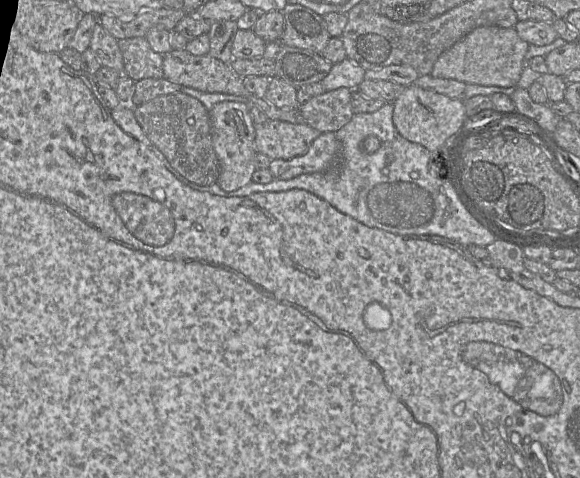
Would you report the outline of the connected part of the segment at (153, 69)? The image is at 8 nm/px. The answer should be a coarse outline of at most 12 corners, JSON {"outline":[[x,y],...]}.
{"outline":[[145,37],[118,40],[122,75],[163,78],[163,55]]}

